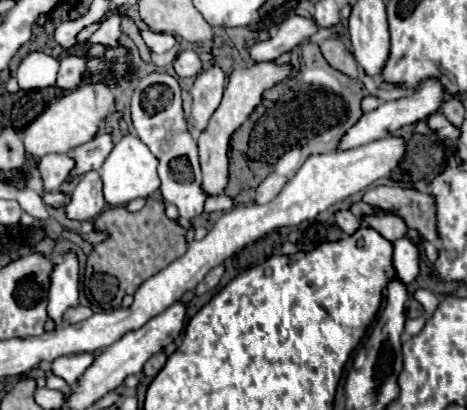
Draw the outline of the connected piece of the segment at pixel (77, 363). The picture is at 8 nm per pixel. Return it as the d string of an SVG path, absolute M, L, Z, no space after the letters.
M70 354L60 356L52 362L52 372L64 379L68 384L74 384L86 370L88 364L92 364L92 354Z

